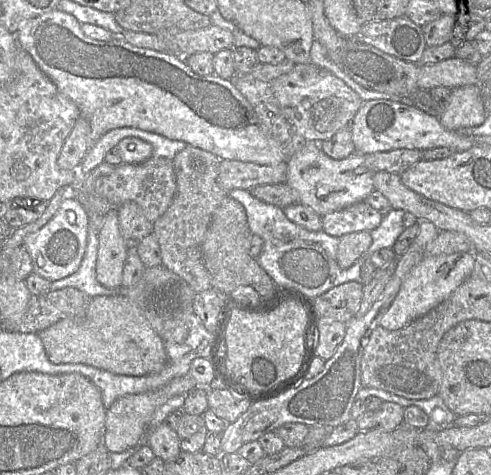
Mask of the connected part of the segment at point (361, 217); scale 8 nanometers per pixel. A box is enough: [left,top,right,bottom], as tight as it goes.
[322,201,383,238]

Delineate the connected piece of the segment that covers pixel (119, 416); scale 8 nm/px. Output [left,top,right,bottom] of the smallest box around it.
[103,376,196,453]

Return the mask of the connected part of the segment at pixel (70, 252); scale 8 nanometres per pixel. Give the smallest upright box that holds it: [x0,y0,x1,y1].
[23,195,89,281]

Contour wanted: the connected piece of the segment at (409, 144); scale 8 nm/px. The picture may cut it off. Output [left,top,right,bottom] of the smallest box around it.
[349,99,474,155]

